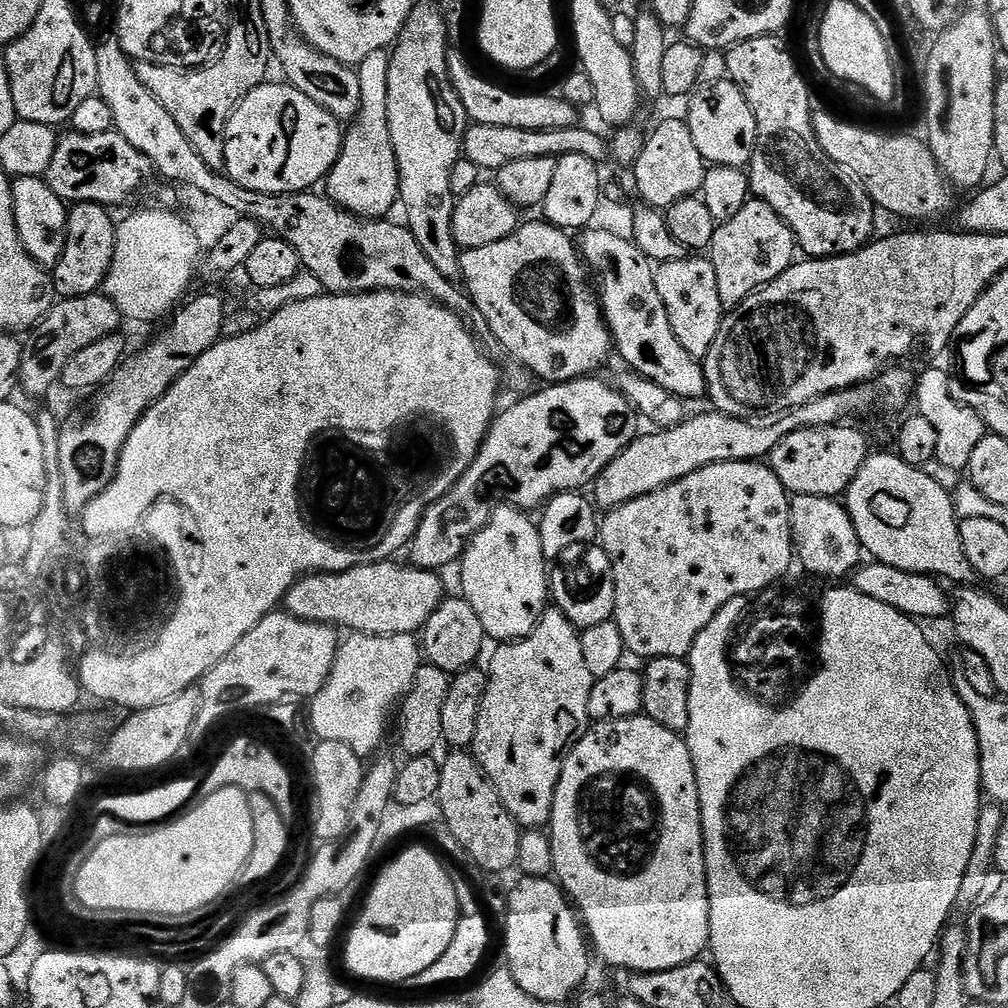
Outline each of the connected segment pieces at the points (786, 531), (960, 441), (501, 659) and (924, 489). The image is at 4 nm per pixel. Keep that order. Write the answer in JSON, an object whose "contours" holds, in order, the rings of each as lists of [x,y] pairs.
{"contours":[[[[731,460],[730,462],[718,462],[706,466],[702,470],[694,470],[694,474],[686,474],[678,482],[670,486],[662,486],[642,498],[634,498],[630,502],[620,504],[607,513],[608,516],[599,521],[598,540],[610,554],[610,562],[614,566],[614,602],[616,603],[616,615],[614,617],[618,630],[622,630],[622,642],[629,653],[636,656],[644,656],[645,661],[658,658],[678,658],[683,660],[688,657],[698,634],[710,626],[710,622],[716,619],[718,610],[726,606],[739,596],[751,596],[753,592],[760,592],[763,588],[770,588],[777,581],[783,581],[788,575],[788,567],[794,564],[794,545],[792,542],[792,502],[790,493],[778,480],[778,474],[769,468],[767,463],[755,460]]],[[[940,368],[926,369],[920,376],[920,385],[914,388],[914,400],[920,403],[919,415],[929,420],[938,434],[935,463],[949,468],[952,472],[963,473],[970,462],[970,454],[974,454],[978,442],[982,442],[982,438],[986,435],[986,429],[982,417],[970,406],[963,404],[954,394],[952,389],[954,380],[949,373],[948,376]]],[[[552,606],[540,617],[538,626],[528,636],[523,636],[520,640],[504,642],[492,656],[492,661],[486,664],[486,675],[488,685],[486,694],[482,698],[482,706],[478,714],[478,734],[474,734],[474,742],[470,749],[471,755],[475,756],[480,764],[480,769],[488,777],[490,783],[496,787],[496,793],[502,798],[509,814],[515,818],[516,823],[521,829],[525,828],[544,828],[551,821],[552,807],[554,806],[554,790],[558,786],[558,778],[562,774],[564,760],[570,754],[570,750],[585,736],[590,727],[588,711],[590,710],[590,690],[594,683],[594,677],[586,667],[586,657],[582,655],[582,642],[580,641],[581,629],[575,628],[566,618],[566,614],[558,607]]],[[[889,452],[869,455],[868,461],[862,470],[858,470],[846,493],[846,507],[854,522],[861,549],[867,555],[869,552],[873,561],[894,566],[903,572],[917,572],[923,576],[943,578],[945,581],[953,580],[959,586],[973,585],[978,577],[966,558],[966,550],[962,550],[960,521],[952,509],[952,492],[944,489],[928,470],[908,464],[899,454]]]]}

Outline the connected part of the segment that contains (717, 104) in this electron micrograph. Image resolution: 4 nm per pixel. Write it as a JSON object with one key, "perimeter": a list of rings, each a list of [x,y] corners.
{"perimeter":[[[731,79],[723,80],[697,91],[690,103],[686,119],[690,134],[694,134],[694,146],[698,146],[698,154],[702,154],[704,161],[712,166],[741,169],[751,165],[756,152],[756,115],[739,86]]]}

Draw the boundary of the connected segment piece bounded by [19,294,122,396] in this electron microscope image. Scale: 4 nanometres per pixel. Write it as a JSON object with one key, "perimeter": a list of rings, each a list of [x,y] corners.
{"perimeter":[[[106,295],[79,296],[69,300],[61,299],[52,305],[47,319],[35,329],[32,341],[27,341],[22,366],[20,367],[19,387],[24,388],[32,396],[44,396],[52,387],[60,384],[60,375],[78,350],[86,350],[86,346],[94,346],[102,338],[121,331],[122,317],[118,306]]]}

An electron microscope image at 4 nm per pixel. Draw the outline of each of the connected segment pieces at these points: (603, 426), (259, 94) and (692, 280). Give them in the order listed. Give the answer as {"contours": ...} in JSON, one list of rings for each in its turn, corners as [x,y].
{"contours":[[[[581,378],[561,384],[548,384],[541,392],[536,390],[517,399],[520,400],[517,404],[510,405],[505,412],[503,409],[493,419],[492,427],[488,429],[488,437],[484,439],[484,445],[474,458],[470,470],[466,470],[466,474],[458,478],[455,486],[442,499],[425,507],[424,517],[420,519],[420,525],[410,545],[411,567],[441,570],[447,564],[455,565],[463,556],[468,541],[488,525],[488,500],[500,500],[496,502],[503,502],[521,510],[533,510],[536,507],[539,509],[558,492],[584,490],[587,484],[589,487],[604,467],[623,448],[632,444],[638,435],[636,409],[624,397],[619,387],[611,388],[596,379],[600,378]]],[[[265,82],[250,90],[250,94],[246,94],[246,98],[232,111],[224,135],[223,171],[234,182],[238,182],[238,186],[271,196],[286,196],[289,192],[315,189],[316,183],[319,180],[321,183],[327,177],[340,157],[340,149],[346,139],[341,121],[330,115],[322,106],[318,106],[318,102],[306,98],[306,94],[302,94],[302,90],[292,84],[272,83]]],[[[692,254],[683,260],[666,261],[655,269],[658,293],[665,303],[670,326],[678,342],[694,357],[703,358],[712,350],[712,343],[718,338],[720,323],[726,315],[722,298],[718,298],[718,274],[714,274],[711,259],[699,260]]]]}

